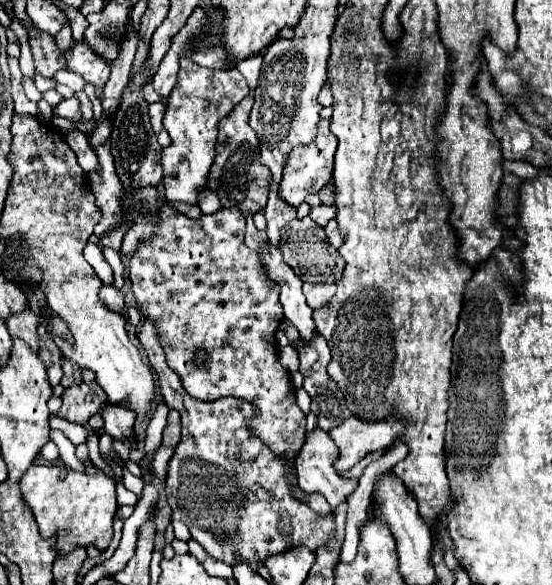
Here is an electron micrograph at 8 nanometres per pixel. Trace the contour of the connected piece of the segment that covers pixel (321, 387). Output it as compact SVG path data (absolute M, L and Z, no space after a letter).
M313 334L311 340L303 340L299 338L297 344L293 344L293 348L299 352L299 360L301 360L301 366L299 366L299 372L303 374L305 382L303 382L303 388L305 392L311 396L311 412L317 414L317 424L321 430L331 430L335 426L339 426L341 422L345 422L351 414L349 414L349 408L345 406L345 398L341 394L341 388L337 386L337 382L333 382L327 374L327 364L331 362L331 350L325 342L325 338L321 338L321 334Z

